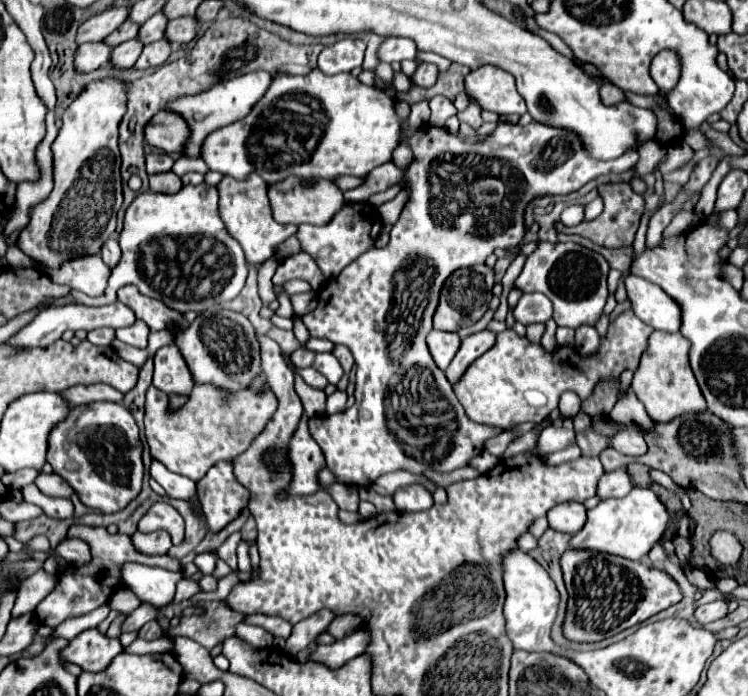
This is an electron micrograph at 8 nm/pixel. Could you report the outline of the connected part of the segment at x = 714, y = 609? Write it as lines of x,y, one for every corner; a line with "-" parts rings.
715,600
715,602
695,608
695,620
699,624
709,624
709,622
715,622
723,616
727,616
727,600

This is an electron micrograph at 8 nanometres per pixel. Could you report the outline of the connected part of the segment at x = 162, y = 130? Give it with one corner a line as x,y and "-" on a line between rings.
159,112
145,124
145,142
167,152
181,152
185,138
189,136
189,128
179,116
171,116
167,112

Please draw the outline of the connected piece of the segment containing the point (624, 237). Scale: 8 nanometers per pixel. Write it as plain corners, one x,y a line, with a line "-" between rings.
623,182
623,184
611,184
607,188
601,190
603,198
605,198
605,210
601,216
597,216
595,220
585,220
573,228
567,228
563,224
557,224
557,230
563,234
581,234
589,240
593,240
595,244
601,244
605,248
623,248
623,246
631,246
635,232
639,228
639,220
641,214
645,212
645,198
641,194
635,194
631,188
631,182

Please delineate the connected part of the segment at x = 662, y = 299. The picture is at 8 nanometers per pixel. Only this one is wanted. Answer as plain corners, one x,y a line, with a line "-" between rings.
629,274
625,278
625,290
631,310
639,316
639,320
655,330
679,332
681,310
675,300
669,300
669,296
657,288
657,284
649,284
647,280

